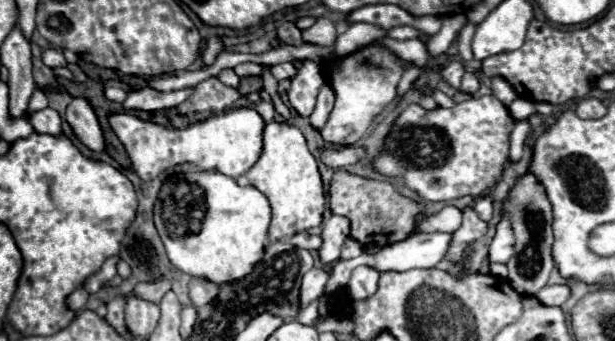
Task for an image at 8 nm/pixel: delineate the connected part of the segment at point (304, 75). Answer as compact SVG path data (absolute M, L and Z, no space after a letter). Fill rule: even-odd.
M305 60L301 70L295 78L291 78L291 88L287 92L291 108L303 118L311 116L315 110L315 100L319 94L319 88L325 84L325 78L321 74L321 66L317 62Z

